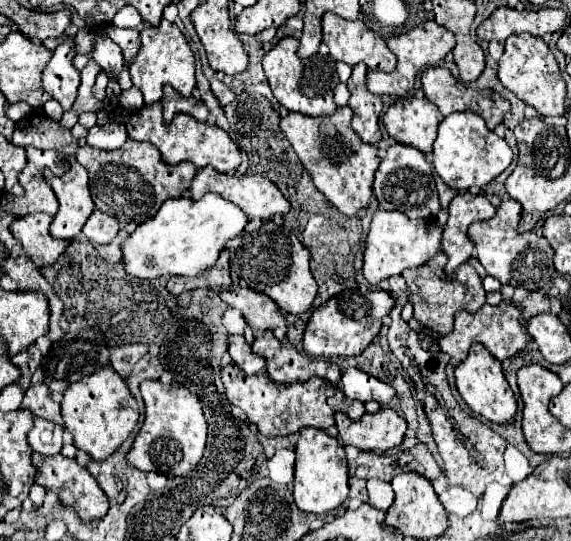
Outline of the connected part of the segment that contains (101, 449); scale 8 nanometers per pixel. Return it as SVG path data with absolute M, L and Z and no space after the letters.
M111 367L99 369L69 385L63 395L61 415L65 429L71 433L73 445L93 459L103 461L105 457L115 453L115 449L119 449L119 445L131 435L139 421L139 407L135 397L127 389L127 383L121 379L121 375Z

